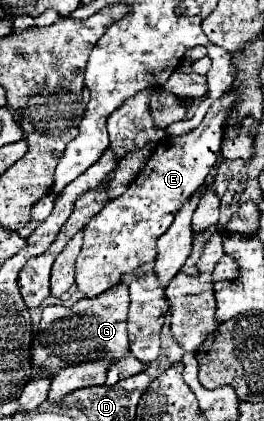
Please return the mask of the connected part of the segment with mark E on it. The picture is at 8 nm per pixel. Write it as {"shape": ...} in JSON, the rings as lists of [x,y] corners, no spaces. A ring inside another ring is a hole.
{"shape":[[[223,95],[207,111],[201,125],[187,135],[163,139],[135,181],[121,197],[111,199],[85,227],[83,249],[75,263],[75,285],[85,297],[97,297],[121,283],[125,273],[133,273],[157,255],[157,239],[173,223],[177,207],[187,203],[203,187],[213,165],[221,157],[221,139],[227,115],[235,103],[233,95]]]}

